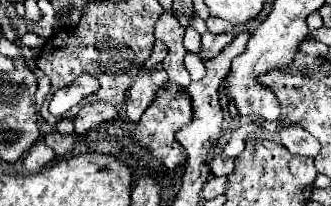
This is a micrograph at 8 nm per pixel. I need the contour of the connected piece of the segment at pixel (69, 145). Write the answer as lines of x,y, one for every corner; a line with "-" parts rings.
53,132
53,134
47,134
43,140
45,140
45,144
53,146
53,148
55,148
55,152
57,152
59,156
63,156
63,154
67,154
67,152
71,152
71,150
73,150
73,144
75,144
77,136
75,136
75,134
65,136
65,134

